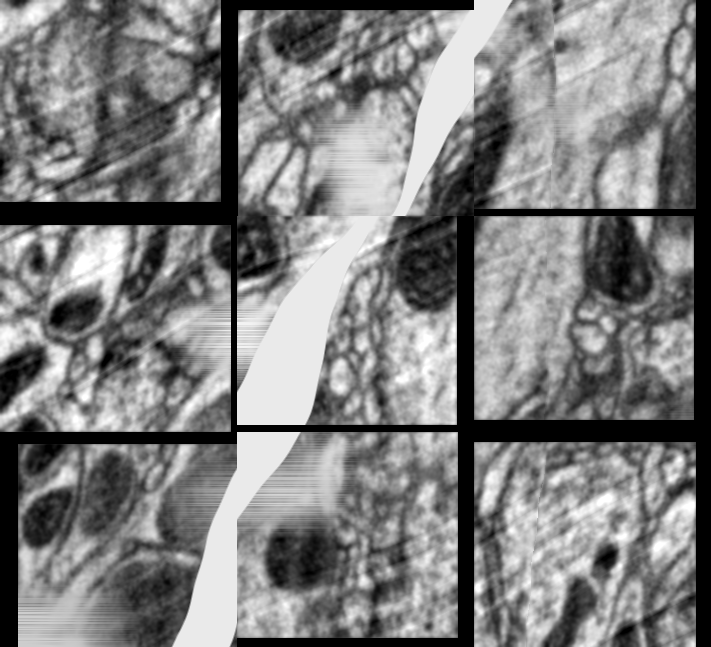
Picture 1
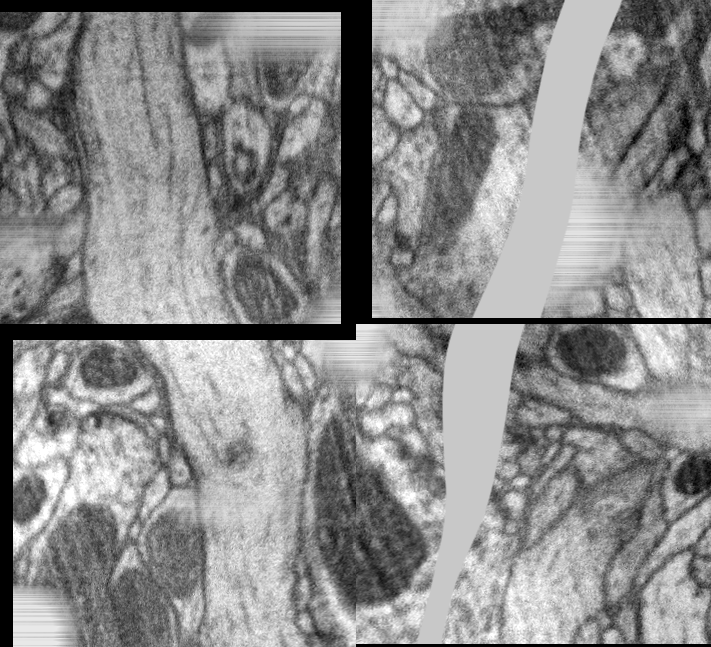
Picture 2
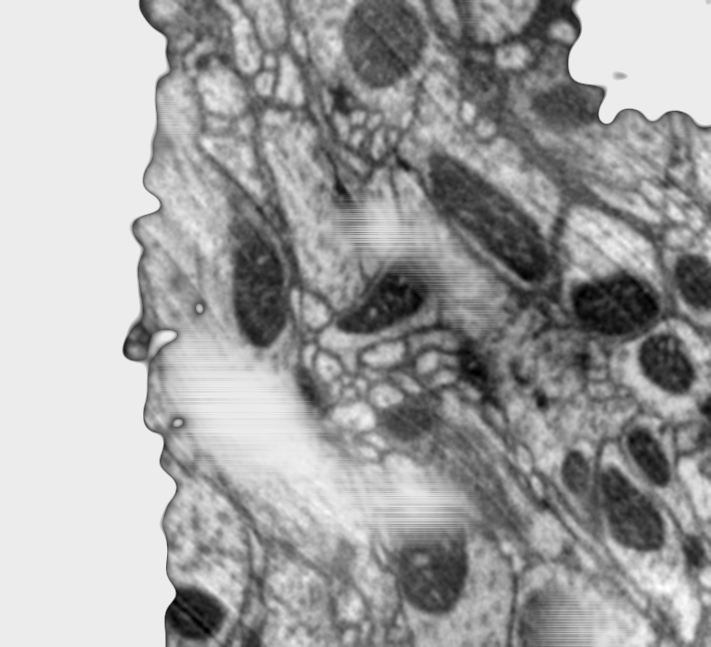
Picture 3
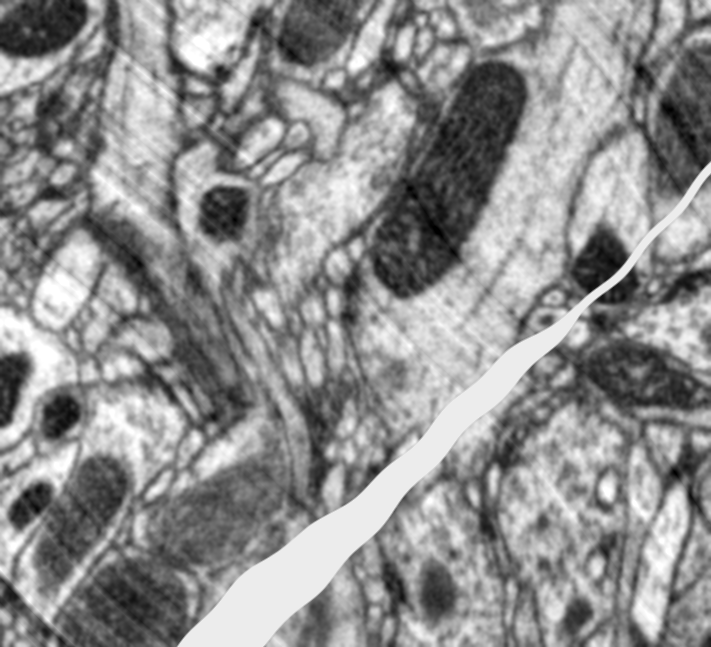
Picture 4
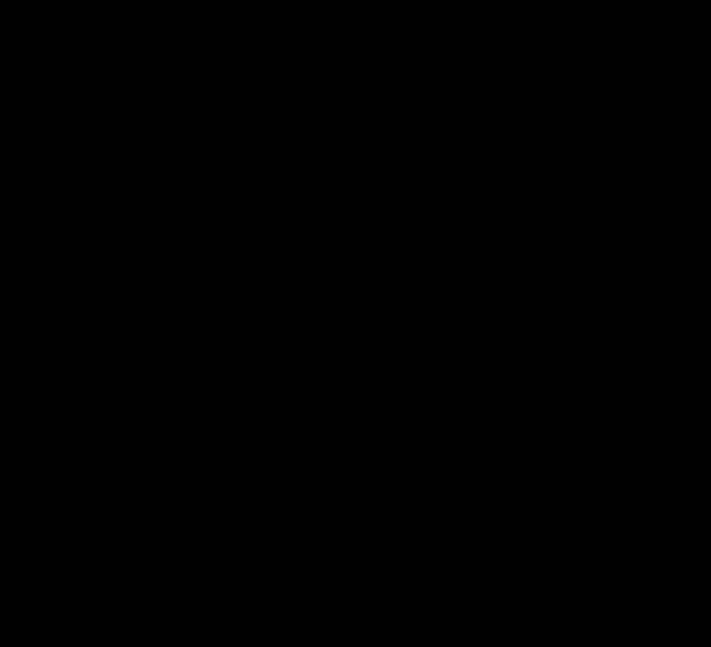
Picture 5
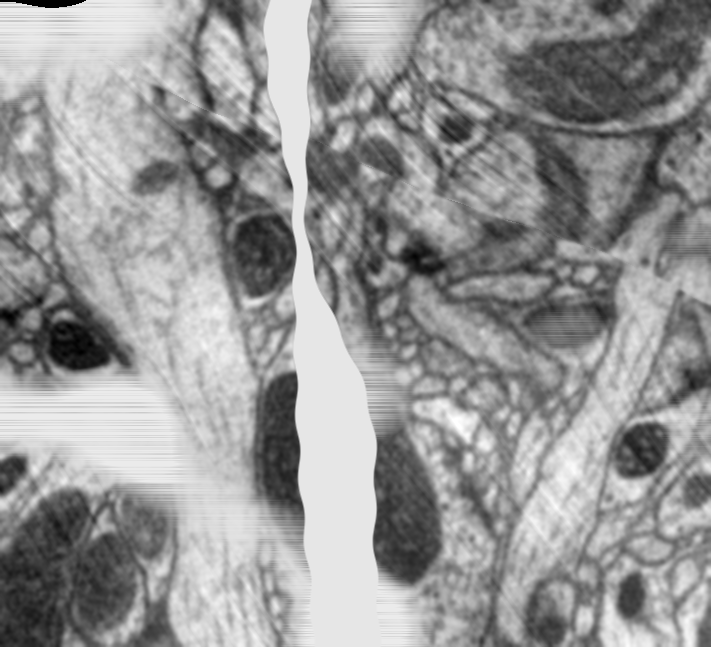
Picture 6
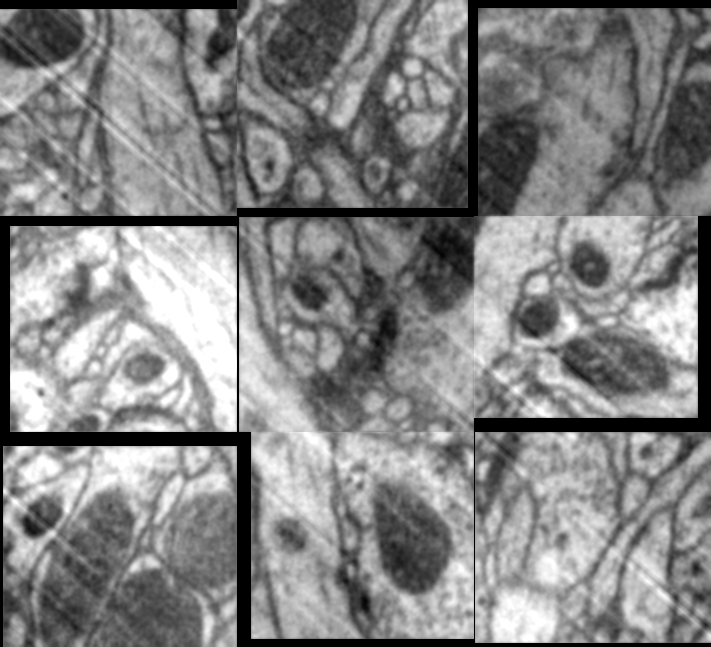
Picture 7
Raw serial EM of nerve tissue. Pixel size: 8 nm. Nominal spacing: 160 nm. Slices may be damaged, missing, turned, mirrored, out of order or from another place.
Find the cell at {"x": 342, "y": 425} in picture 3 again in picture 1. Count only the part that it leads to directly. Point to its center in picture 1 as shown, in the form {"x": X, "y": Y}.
{"x": 341, "y": 377}

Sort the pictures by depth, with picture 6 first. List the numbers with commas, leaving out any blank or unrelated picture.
6, 2, 7, 4, 1, 3

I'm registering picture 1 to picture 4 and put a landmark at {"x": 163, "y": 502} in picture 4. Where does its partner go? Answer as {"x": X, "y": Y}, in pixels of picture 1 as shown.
{"x": 164, "y": 489}

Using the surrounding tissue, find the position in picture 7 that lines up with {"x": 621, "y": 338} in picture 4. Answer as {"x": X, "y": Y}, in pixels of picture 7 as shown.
{"x": 607, "y": 328}

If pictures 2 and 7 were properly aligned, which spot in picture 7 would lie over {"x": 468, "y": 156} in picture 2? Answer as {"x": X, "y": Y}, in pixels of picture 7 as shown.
{"x": 500, "y": 175}

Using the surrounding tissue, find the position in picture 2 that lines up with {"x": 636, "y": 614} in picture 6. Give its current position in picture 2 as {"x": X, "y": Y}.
{"x": 676, "y": 635}

